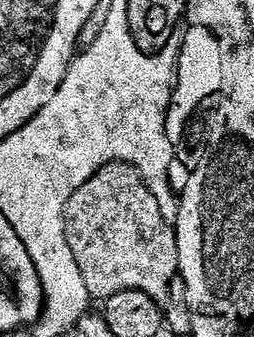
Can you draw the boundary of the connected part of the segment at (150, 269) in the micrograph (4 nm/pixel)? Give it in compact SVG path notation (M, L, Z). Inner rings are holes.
M113 161L68 199L66 238L91 294L107 298L125 289L139 289L156 302L168 301L172 281L179 276L178 234L160 215L156 195L132 165Z

